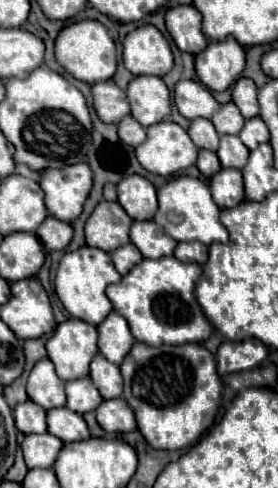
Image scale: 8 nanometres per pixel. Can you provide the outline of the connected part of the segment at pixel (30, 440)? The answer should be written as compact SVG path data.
M31 433L21 443L23 457L29 469L35 469L35 467L49 469L55 463L55 457L59 455L61 447L63 447L63 441L51 433L41 433L41 435Z

